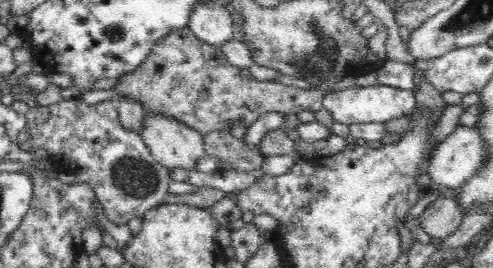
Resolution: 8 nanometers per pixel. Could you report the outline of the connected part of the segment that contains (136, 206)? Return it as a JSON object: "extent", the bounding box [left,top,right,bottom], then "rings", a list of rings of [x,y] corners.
{"extent":[19,97,170,225],"rings":[[[78,97],[62,100],[52,105],[37,105],[26,113],[29,138],[19,145],[22,150],[43,149],[56,172],[74,173],[81,182],[92,186],[96,198],[105,209],[108,220],[118,225],[126,225],[130,219],[143,215],[152,208],[160,206],[167,196],[170,183],[169,169],[159,164],[150,153],[141,134],[122,126],[115,99],[88,105]]]}

